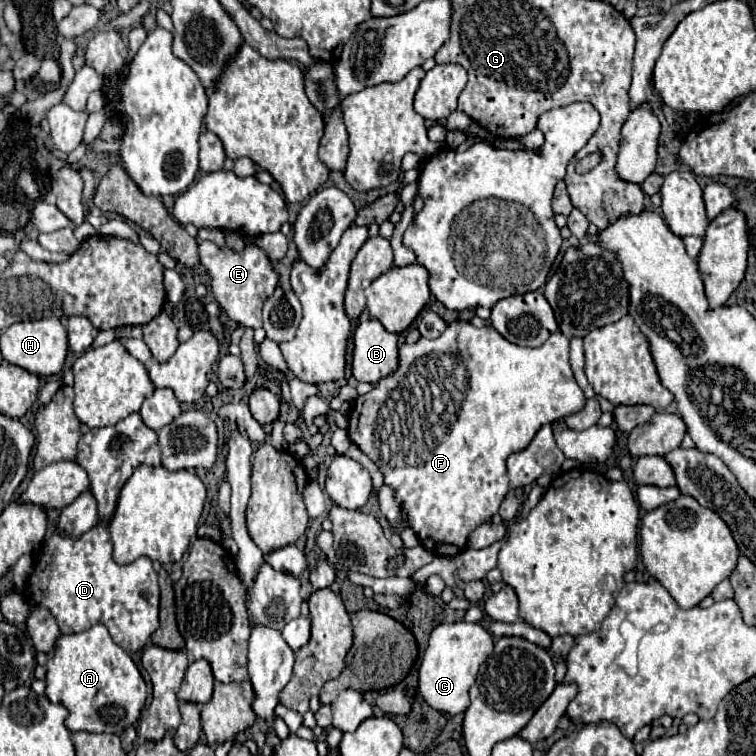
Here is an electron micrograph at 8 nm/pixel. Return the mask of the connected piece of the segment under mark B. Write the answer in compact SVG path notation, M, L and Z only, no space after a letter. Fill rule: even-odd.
M377 319L361 321L353 333L353 377L357 381L377 383L389 373L397 371L399 365L399 337L385 331Z

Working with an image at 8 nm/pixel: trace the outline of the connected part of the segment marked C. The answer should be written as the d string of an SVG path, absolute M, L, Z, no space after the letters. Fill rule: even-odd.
M441 623L431 631L429 647L419 667L419 691L423 699L437 711L457 715L469 707L469 689L477 679L477 671L493 651L491 633L479 623Z

